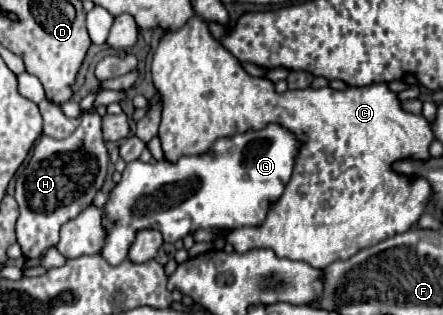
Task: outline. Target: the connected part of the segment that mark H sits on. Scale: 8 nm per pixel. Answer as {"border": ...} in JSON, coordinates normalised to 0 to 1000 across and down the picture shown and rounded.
{"border":[[[230,286],[217,298],[208,349],[185,368],[185,394],[144,444],[90,432],[77,463],[72,502],[45,565],[36,571],[36,641],[45,654],[45,692],[36,711],[41,775],[54,819],[90,819],[113,781],[131,775],[131,737],[140,711],[172,692],[190,660],[208,648],[212,616],[230,597],[244,527],[244,483],[226,419],[226,375],[212,356],[226,330],[271,324],[280,292]]]}

